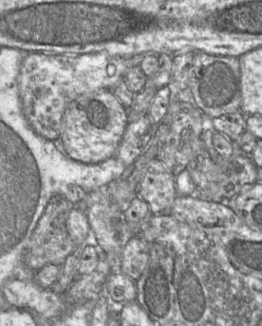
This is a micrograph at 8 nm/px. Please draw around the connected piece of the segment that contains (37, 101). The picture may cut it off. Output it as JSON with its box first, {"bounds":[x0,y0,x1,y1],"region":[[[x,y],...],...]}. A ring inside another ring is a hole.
{"bounds":[19,52,146,141],"region":[[[106,52],[86,54],[25,53],[19,74],[22,111],[30,127],[38,135],[58,141],[62,117],[67,105],[81,95],[99,89],[111,89],[129,68],[138,66],[146,55],[128,58],[111,56]]]}

